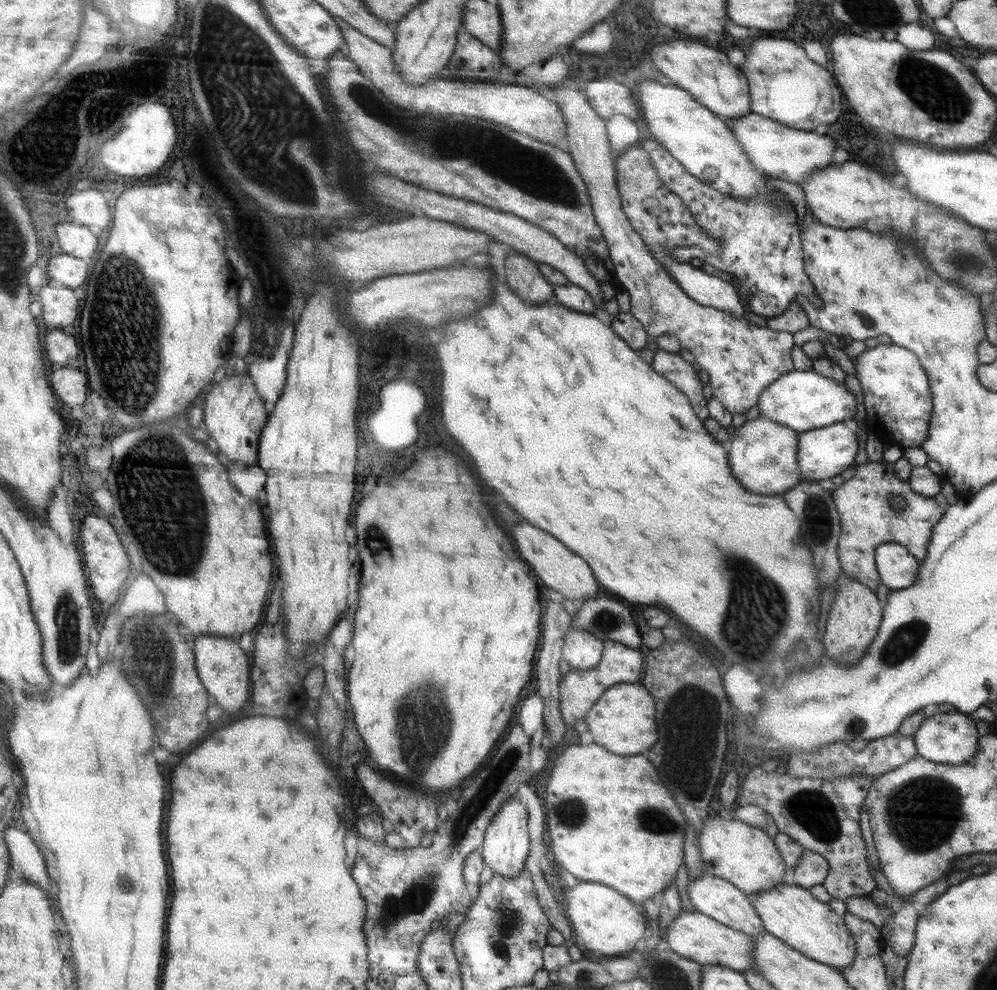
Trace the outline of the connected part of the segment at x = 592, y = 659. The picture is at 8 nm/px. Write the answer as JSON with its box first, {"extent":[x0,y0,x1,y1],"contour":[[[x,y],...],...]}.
{"extent":[565,626,607,670],"contour":[[[571,626],[565,644],[565,660],[573,670],[595,670],[603,664],[607,640],[591,634],[587,628]]]}

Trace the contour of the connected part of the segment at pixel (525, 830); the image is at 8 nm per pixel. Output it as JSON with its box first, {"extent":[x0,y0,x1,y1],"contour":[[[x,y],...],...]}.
{"extent":[483,794,533,878],"contour":[[[517,794],[499,810],[499,814],[493,818],[489,830],[487,830],[487,842],[483,846],[483,854],[487,858],[487,866],[505,878],[519,878],[523,870],[527,868],[529,848],[533,848],[531,832],[529,832],[529,812],[523,798]]]}

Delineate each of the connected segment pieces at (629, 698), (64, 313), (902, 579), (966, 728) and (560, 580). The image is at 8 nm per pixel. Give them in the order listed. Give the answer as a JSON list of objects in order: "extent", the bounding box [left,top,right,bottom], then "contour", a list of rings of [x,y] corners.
[{"extent":[587,684,657,756],"contour":[[[619,684],[603,694],[599,706],[587,716],[587,724],[595,734],[595,740],[615,754],[635,754],[639,756],[645,750],[651,750],[657,742],[655,726],[655,698],[645,684]]]},{"extent":[39,286,81,330],"contour":[[[45,286],[39,294],[39,302],[43,304],[43,318],[49,330],[73,326],[81,314],[81,300],[71,288],[53,288]]]},{"extent":[875,542,919,590],"contour":[[[883,542],[875,548],[875,564],[881,584],[889,590],[905,590],[915,586],[919,576],[919,562],[909,550],[897,542]]]},{"extent":[913,712,979,766],"contour":[[[951,712],[951,714],[929,714],[923,718],[919,730],[913,734],[915,740],[915,748],[917,748],[917,756],[929,760],[929,762],[937,762],[937,764],[951,764],[951,766],[959,766],[965,762],[971,762],[975,752],[977,752],[977,744],[979,744],[979,734],[975,730],[975,722],[971,718],[967,718],[965,714],[959,712]]]},{"extent":[513,522,601,600],"contour":[[[523,522],[513,528],[513,538],[515,542],[519,542],[519,550],[523,550],[521,554],[535,568],[543,584],[559,592],[565,600],[589,600],[589,598],[597,598],[597,594],[601,592],[601,586],[599,586],[601,582],[595,576],[595,570],[591,568],[591,564],[581,554],[571,550],[569,546],[565,546],[545,530],[539,530],[529,522]]]}]

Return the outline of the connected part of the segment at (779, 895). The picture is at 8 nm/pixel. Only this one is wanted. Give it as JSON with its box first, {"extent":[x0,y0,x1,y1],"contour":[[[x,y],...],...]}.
{"extent":[751,886,855,968],"contour":[[[775,886],[771,890],[763,890],[751,896],[755,904],[755,912],[763,922],[767,934],[779,938],[785,946],[807,956],[815,962],[821,962],[831,968],[849,968],[855,960],[855,938],[845,926],[845,920],[831,910],[829,904],[815,900],[809,890],[801,886]]]}

